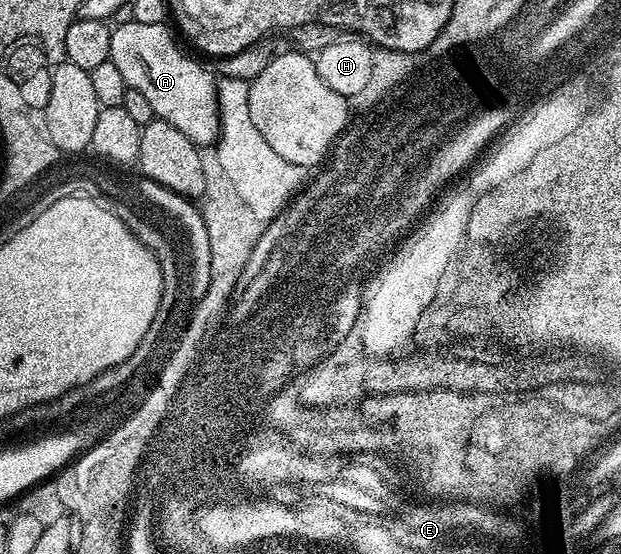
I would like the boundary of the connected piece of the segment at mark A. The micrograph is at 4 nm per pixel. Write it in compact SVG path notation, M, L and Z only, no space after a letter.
M130 20L116 25L110 36L110 62L119 70L127 88L140 91L158 119L169 121L200 148L218 141L219 98L214 73L187 56L178 46L170 27Z

